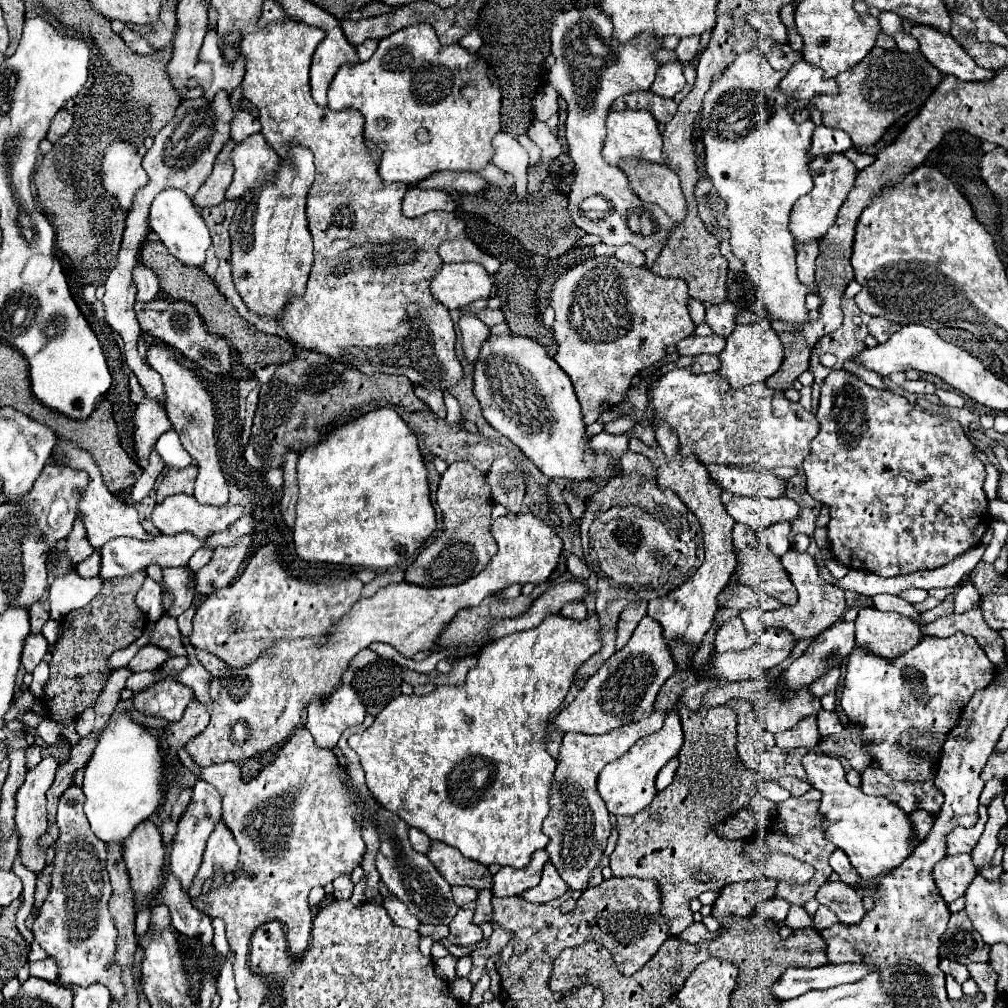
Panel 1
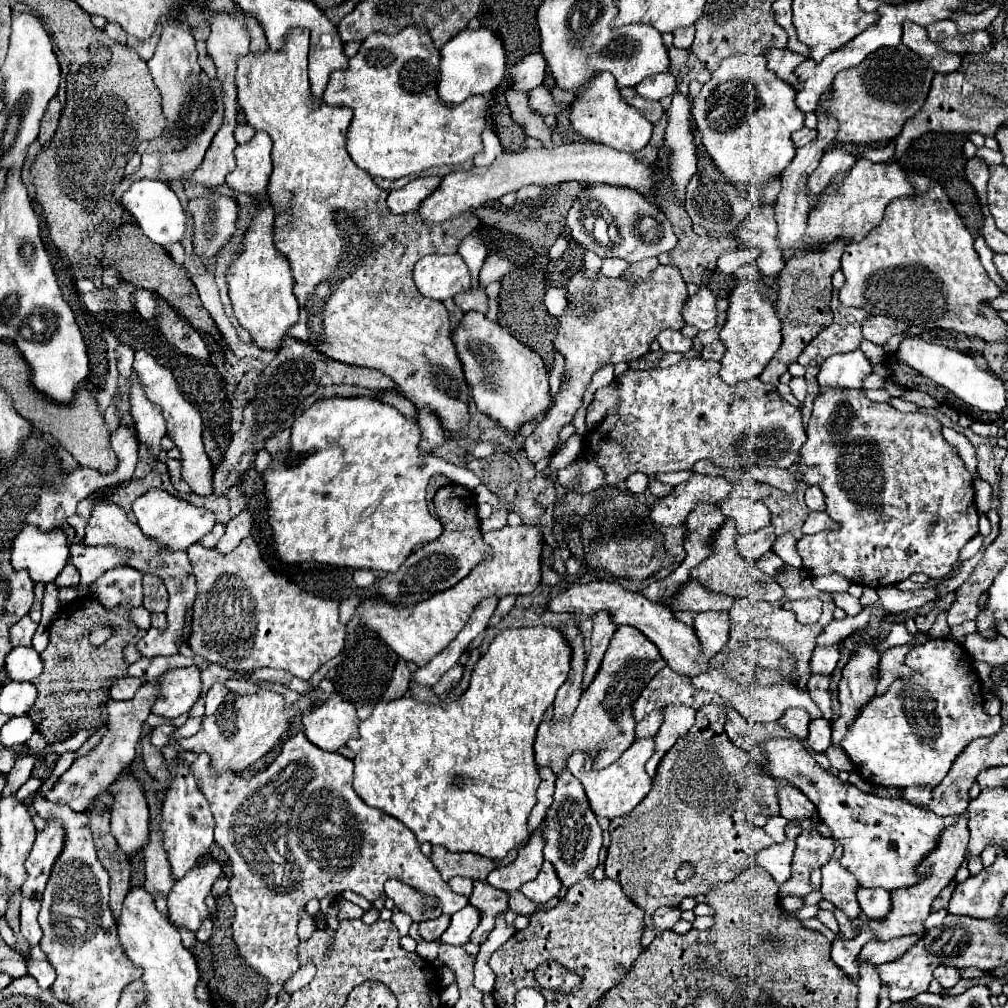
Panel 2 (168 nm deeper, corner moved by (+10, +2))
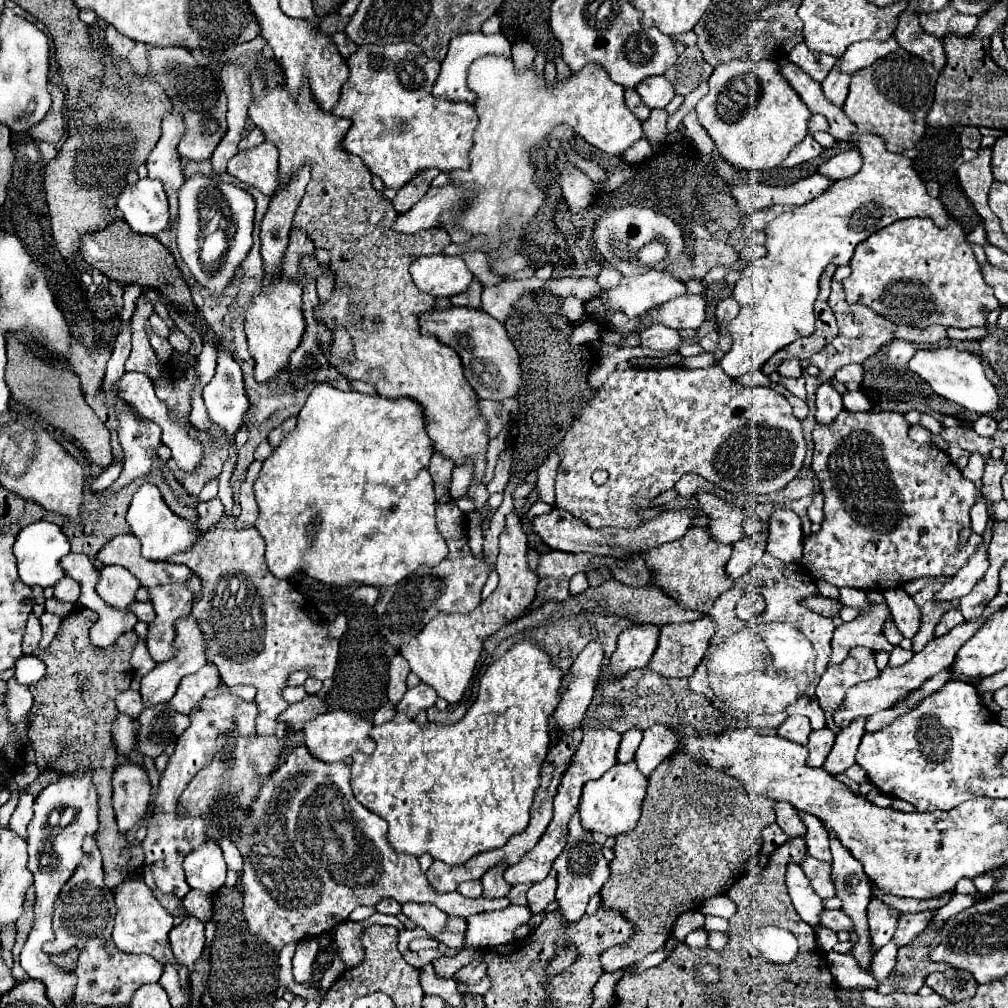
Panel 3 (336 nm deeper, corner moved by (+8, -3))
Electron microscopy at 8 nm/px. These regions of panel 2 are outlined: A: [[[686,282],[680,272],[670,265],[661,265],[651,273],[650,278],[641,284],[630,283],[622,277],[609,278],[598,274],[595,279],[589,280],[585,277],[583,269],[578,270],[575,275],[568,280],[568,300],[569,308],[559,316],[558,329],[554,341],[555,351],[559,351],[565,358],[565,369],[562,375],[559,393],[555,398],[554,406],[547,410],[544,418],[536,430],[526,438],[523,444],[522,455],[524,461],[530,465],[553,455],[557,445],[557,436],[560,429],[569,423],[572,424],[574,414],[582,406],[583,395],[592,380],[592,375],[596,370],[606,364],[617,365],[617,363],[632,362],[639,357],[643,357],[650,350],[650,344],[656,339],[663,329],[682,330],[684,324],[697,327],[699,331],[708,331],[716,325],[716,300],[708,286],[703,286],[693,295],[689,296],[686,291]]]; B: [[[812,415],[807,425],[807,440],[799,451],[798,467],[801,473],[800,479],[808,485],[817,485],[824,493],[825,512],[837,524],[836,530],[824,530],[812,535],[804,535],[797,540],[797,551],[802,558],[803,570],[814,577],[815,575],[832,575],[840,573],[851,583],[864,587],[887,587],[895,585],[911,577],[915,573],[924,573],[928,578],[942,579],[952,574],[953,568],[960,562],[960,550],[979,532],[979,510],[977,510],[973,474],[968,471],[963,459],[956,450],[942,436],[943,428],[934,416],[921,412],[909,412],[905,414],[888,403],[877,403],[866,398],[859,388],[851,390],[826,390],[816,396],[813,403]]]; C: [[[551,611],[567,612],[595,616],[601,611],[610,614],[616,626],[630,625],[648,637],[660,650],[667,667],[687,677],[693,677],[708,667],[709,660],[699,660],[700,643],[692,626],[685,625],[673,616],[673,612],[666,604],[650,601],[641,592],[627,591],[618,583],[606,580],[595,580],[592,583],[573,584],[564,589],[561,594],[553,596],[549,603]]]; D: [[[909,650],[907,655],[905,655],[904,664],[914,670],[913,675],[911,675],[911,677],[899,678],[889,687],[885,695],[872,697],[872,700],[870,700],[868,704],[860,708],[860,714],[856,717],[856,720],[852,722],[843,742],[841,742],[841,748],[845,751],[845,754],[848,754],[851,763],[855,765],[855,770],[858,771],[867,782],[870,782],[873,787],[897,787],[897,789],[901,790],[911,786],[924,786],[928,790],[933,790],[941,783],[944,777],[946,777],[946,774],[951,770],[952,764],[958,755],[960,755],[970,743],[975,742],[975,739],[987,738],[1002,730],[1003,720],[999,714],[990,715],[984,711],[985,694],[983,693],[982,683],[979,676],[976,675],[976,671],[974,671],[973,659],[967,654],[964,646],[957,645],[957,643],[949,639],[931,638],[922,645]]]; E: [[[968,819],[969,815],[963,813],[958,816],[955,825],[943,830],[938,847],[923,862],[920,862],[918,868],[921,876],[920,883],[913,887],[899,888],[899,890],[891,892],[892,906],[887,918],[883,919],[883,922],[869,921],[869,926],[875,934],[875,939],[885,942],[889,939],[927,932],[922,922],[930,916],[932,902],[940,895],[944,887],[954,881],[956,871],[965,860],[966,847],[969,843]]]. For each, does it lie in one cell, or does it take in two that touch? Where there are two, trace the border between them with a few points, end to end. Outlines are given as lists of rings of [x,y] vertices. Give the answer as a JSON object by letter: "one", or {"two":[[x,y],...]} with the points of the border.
{"A":{"two":[[689,296],[680,308],[680,316],[685,323]]},"B":"one","C":"one","D":"one","E":"one"}

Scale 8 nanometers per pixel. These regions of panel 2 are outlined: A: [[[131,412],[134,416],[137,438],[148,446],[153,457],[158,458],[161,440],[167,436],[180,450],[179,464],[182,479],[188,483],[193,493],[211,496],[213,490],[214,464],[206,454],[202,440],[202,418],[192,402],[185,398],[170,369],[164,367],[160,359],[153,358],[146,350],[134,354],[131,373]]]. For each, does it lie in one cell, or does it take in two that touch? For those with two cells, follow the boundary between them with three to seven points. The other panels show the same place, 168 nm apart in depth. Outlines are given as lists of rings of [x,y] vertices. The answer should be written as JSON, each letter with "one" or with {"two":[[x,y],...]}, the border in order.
{"A":{"two":[[131,372],[136,375],[144,395],[159,410],[165,423],[166,435]]}}

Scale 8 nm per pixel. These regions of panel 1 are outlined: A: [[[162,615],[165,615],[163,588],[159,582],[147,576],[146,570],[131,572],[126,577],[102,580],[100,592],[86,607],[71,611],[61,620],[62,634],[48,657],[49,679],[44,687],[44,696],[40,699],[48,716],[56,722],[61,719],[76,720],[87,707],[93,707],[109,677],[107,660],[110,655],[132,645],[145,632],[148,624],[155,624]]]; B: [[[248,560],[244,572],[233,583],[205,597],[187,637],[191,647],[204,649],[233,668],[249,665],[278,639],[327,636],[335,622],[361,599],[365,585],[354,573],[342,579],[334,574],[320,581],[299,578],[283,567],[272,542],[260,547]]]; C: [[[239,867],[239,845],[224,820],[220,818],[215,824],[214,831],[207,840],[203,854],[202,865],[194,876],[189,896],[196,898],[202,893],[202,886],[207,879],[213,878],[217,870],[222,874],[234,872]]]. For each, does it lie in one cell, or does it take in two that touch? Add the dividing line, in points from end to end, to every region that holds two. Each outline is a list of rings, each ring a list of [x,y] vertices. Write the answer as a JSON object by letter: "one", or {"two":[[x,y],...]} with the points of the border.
{"A":{"two":[[147,576],[137,590],[134,601],[148,623]]},"B":"one","C":"one"}

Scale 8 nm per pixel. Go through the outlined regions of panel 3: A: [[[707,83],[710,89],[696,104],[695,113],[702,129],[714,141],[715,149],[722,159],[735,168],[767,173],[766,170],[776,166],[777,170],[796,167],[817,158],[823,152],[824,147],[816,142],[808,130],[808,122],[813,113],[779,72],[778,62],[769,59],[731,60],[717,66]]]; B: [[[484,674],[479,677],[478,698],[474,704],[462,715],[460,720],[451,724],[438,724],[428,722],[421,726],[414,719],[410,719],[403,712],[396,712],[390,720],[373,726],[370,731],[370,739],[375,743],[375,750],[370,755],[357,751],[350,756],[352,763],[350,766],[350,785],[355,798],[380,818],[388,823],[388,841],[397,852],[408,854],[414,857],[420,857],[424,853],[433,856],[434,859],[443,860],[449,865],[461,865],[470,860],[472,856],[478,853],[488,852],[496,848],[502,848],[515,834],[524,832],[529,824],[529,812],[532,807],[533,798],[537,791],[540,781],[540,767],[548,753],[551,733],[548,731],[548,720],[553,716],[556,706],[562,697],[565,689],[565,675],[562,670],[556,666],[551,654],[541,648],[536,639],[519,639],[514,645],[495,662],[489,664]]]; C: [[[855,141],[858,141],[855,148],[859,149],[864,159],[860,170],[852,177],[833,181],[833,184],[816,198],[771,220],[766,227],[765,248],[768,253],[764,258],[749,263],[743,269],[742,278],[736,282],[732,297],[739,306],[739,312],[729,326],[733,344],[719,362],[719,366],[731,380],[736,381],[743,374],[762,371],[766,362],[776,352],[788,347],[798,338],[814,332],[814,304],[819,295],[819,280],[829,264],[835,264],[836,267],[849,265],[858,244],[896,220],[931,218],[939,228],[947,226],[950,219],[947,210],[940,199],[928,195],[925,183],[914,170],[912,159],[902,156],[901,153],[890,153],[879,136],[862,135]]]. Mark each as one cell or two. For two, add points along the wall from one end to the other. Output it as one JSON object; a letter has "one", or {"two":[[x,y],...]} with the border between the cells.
{"A":{"two":[[809,134],[787,153],[780,164],[781,167]]},"B":"one","C":"one"}

